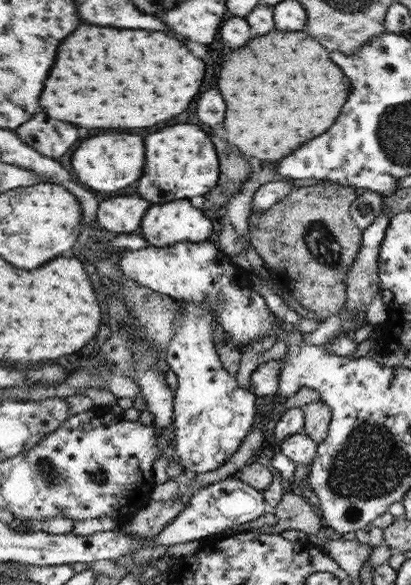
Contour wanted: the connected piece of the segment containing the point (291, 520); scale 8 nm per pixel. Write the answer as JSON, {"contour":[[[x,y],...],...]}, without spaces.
{"contour":[[[298,492],[284,493],[282,500],[275,510],[272,510],[280,521],[278,525],[267,526],[266,529],[255,529],[256,534],[276,534],[280,535],[286,530],[295,529],[302,531],[306,535],[319,536],[323,526],[320,514],[316,513],[313,506],[310,506]]]}

